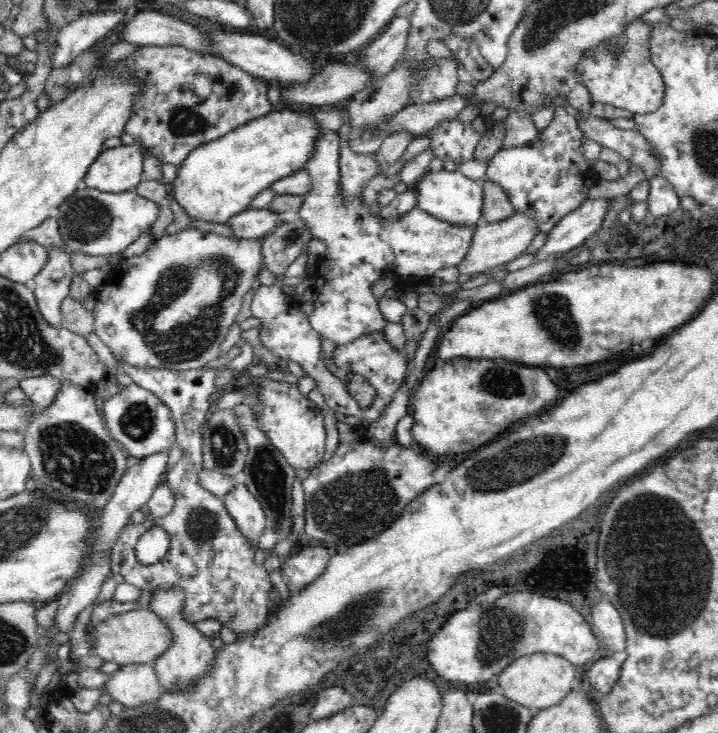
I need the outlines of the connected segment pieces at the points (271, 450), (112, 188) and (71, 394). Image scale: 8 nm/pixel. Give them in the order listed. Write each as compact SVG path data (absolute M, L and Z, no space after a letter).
M240 404L236 405L233 410L248 445L242 482L247 486L248 491L260 501L266 515L265 526L278 530L278 540L288 538L292 532L292 522L294 522L292 519L294 514L292 488L296 477L295 468L260 429L258 418L254 415L251 407Z
M137 145L108 148L88 168L86 186L102 192L126 192L144 180L142 162L144 155Z
M62 381L54 404L24 429L24 449L31 462L30 476L42 489L52 487L82 506L103 510L128 466L124 448L111 438L94 400L91 390Z

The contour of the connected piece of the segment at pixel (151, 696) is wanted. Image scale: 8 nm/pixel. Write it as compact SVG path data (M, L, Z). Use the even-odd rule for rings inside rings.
M122 664L100 689L106 689L124 707L138 708L162 698L162 687L152 664Z

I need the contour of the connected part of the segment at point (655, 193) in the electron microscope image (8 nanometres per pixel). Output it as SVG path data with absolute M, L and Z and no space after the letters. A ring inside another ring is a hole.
M661 174L648 179L650 183L648 212L655 218L672 214L680 205L680 195L676 189L668 182L666 177Z

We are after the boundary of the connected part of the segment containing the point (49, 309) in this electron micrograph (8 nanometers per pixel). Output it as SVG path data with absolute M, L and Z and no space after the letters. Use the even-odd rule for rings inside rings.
M62 247L47 248L46 264L31 284L40 314L54 327L61 326L62 300L69 296L74 274L70 253Z

